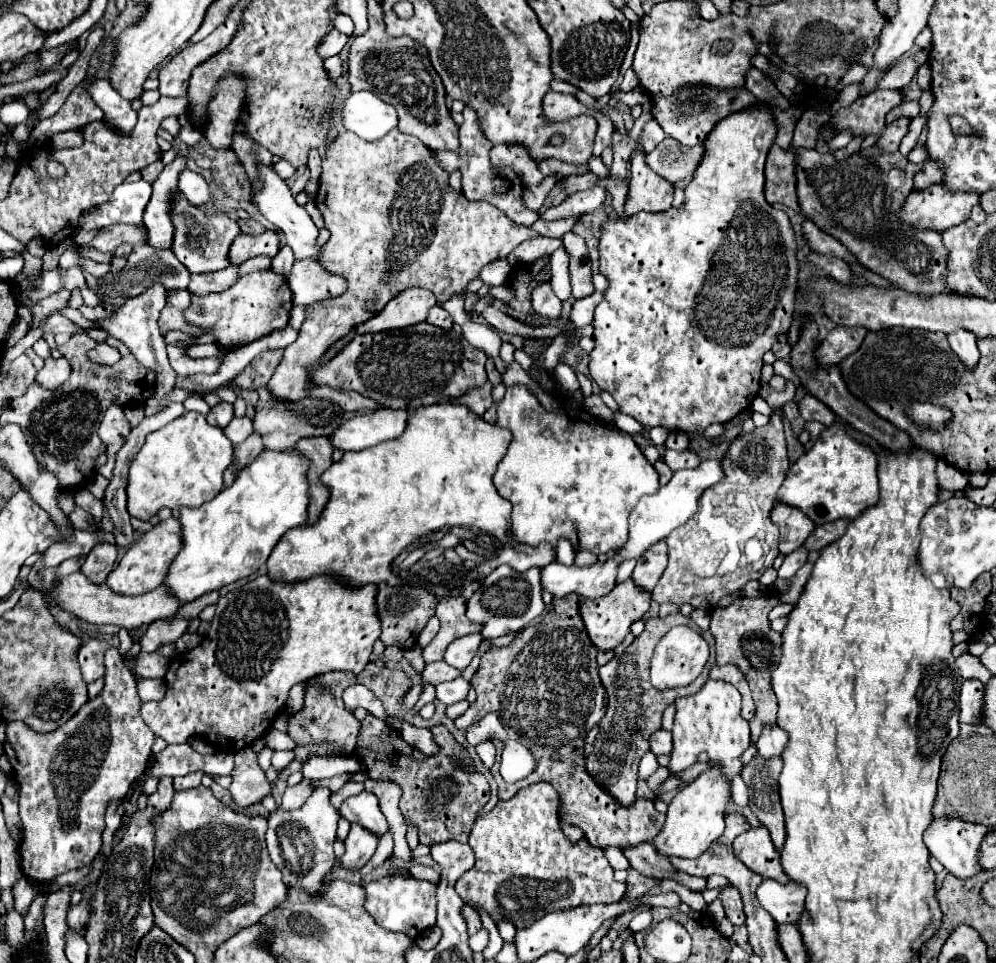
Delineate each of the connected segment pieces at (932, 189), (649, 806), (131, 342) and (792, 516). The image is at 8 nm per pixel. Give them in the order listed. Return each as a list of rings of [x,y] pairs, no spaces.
[[[939,182],[923,190],[913,190],[907,196],[903,222],[941,232],[943,228],[963,224],[975,204],[979,204],[977,192],[951,192]]]
[[[579,596],[555,598],[553,610],[547,612],[539,624],[521,630],[513,644],[491,648],[481,656],[481,664],[471,678],[477,702],[471,704],[455,724],[457,728],[467,728],[485,714],[495,712],[507,736],[531,750],[535,770],[527,778],[511,784],[499,774],[505,744],[493,740],[497,746],[497,760],[491,774],[499,786],[499,800],[511,800],[521,788],[545,780],[559,792],[565,804],[565,820],[579,826],[591,844],[627,850],[643,842],[653,842],[665,824],[665,814],[657,812],[653,802],[645,798],[635,798],[633,804],[623,806],[599,786],[585,768],[585,736],[601,722],[607,704],[607,692],[599,678],[597,654],[599,650],[591,644],[579,616]]]
[[[153,284],[145,294],[137,296],[137,298],[127,298],[121,310],[115,310],[109,318],[105,320],[97,320],[95,324],[105,330],[109,336],[121,338],[123,336],[123,344],[131,350],[131,354],[145,366],[145,368],[153,368],[157,374],[157,382],[155,382],[155,398],[163,398],[165,394],[169,394],[175,386],[175,370],[169,364],[167,352],[165,352],[165,340],[159,332],[157,320],[159,320],[159,312],[165,308],[165,294],[167,290],[161,284]]]
[[[777,504],[771,512],[771,518],[775,524],[779,524],[781,530],[781,540],[779,540],[779,550],[781,554],[791,554],[795,548],[803,546],[807,536],[815,530],[815,522],[807,518],[799,508],[791,508],[787,504]]]

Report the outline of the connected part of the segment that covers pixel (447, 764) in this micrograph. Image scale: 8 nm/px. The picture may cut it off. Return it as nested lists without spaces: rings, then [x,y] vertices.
[[[367,714],[367,718],[361,722],[357,754],[371,780],[389,780],[401,786],[403,816],[407,824],[419,830],[421,844],[433,846],[447,840],[467,842],[479,810],[489,800],[489,784],[487,778],[475,768],[469,752],[457,744],[453,734],[443,724],[433,726],[431,732],[439,752],[435,756],[425,756],[421,750],[407,746],[401,734],[393,730],[385,720]]]

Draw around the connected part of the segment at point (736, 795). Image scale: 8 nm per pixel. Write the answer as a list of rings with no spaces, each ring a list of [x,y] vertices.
[[[740,774],[736,775],[732,780],[731,797],[735,803],[742,807],[749,804],[749,789]]]

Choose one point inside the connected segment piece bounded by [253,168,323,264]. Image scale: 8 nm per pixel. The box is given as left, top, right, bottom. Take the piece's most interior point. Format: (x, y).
(276, 202)

